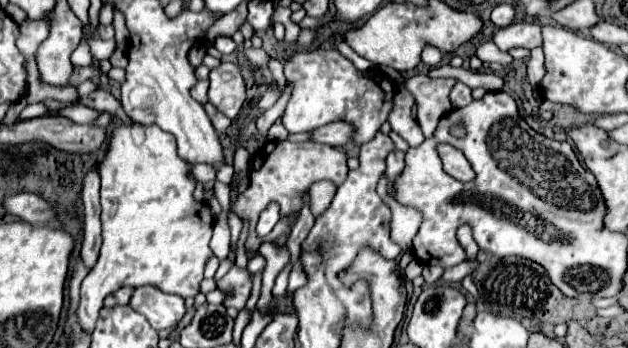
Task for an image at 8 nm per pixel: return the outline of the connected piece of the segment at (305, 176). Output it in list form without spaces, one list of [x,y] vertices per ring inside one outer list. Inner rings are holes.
[[[270,141],[264,147],[260,147],[254,157],[252,157],[252,171],[250,171],[250,185],[246,191],[240,193],[236,205],[234,205],[234,213],[240,219],[248,219],[250,221],[250,235],[246,241],[246,249],[248,251],[258,251],[262,241],[274,241],[276,237],[288,233],[288,215],[294,213],[298,215],[302,201],[300,195],[302,191],[306,191],[312,183],[320,181],[320,179],[330,179],[336,185],[344,183],[348,175],[348,155],[336,147],[324,145],[324,143],[290,143],[290,141]],[[276,201],[280,205],[280,221],[278,225],[272,229],[272,233],[268,237],[258,237],[256,235],[256,223],[258,217],[262,213],[262,209],[270,203]]]

